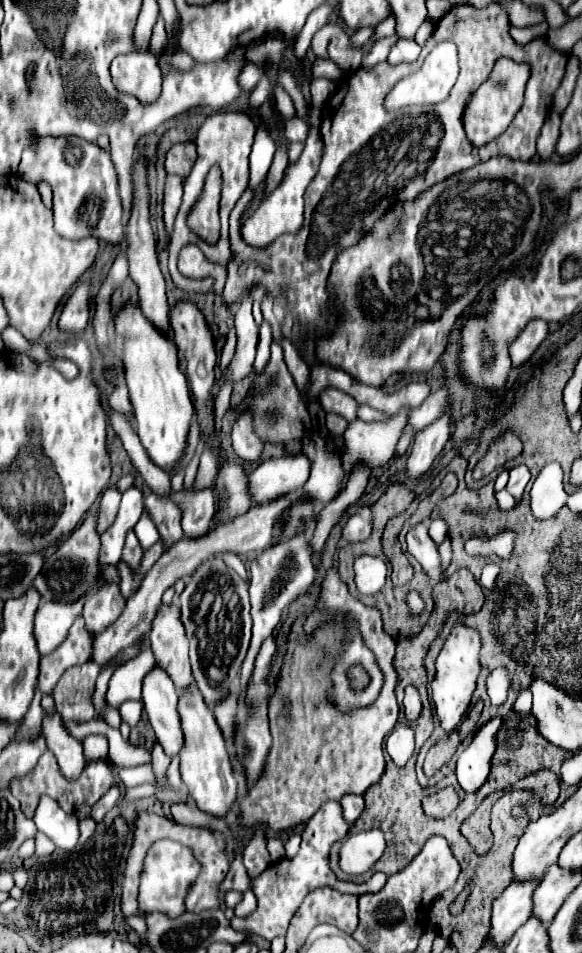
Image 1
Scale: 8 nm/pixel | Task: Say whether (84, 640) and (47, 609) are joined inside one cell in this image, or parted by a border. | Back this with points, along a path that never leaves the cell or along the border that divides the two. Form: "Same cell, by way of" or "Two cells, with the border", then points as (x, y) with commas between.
Two cells, with the border (41, 656), (51, 655), (58, 649), (66, 640), (66, 637), (68, 637), (70, 627), (74, 624), (76, 617), (82, 616)

